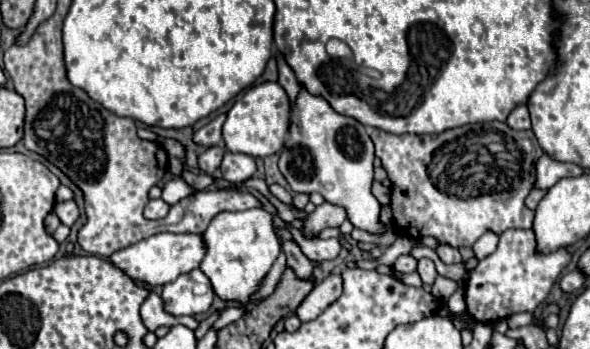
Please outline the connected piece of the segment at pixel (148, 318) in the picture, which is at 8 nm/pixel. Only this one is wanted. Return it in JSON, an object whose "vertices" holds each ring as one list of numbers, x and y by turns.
{"vertices":[[151,293,145,299,145,303,141,305,141,319,143,319,143,323,145,323,145,327,149,331,155,331,161,325,171,327,171,325,183,324,187,325,189,329,197,329,199,327,199,321,195,317,173,317,169,313,165,313,163,299,159,295,155,295,155,293]]}

